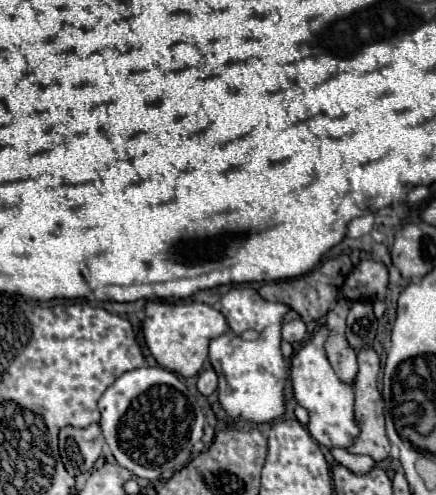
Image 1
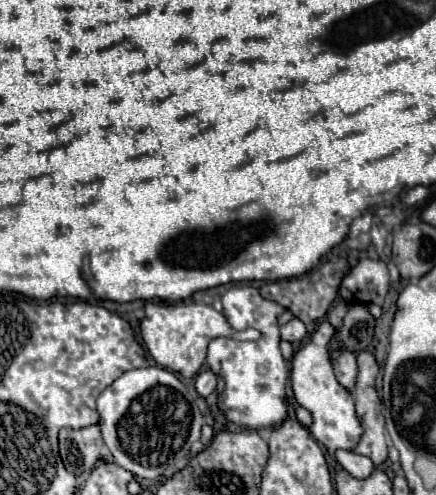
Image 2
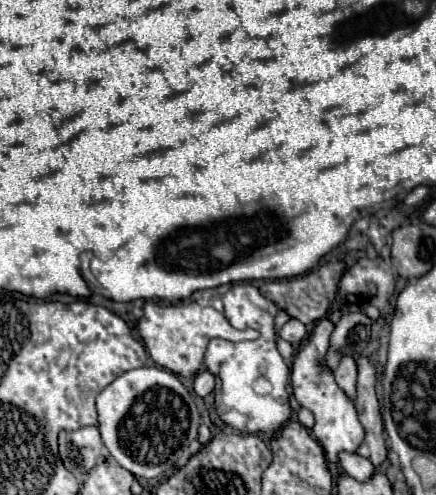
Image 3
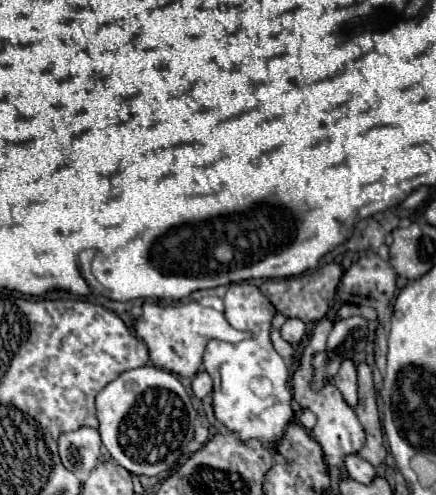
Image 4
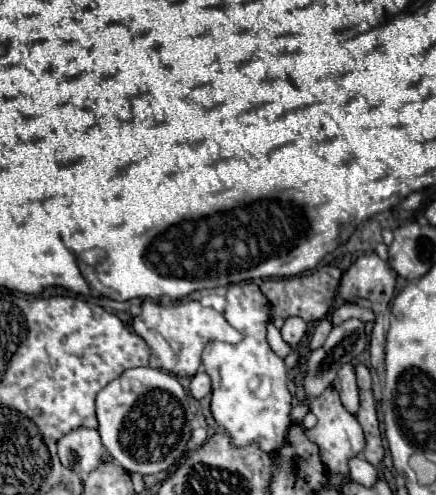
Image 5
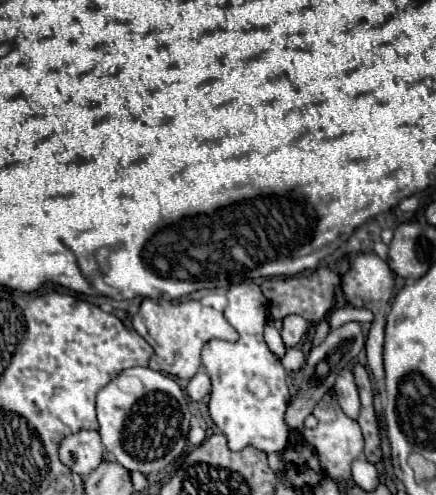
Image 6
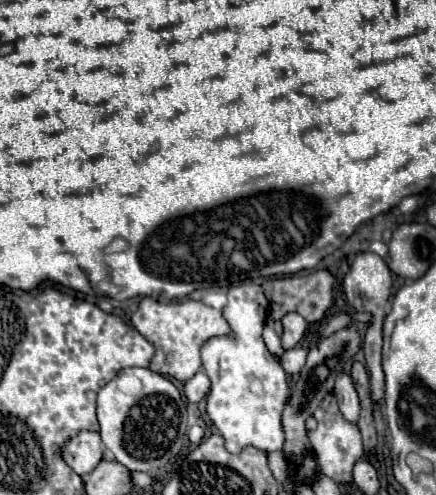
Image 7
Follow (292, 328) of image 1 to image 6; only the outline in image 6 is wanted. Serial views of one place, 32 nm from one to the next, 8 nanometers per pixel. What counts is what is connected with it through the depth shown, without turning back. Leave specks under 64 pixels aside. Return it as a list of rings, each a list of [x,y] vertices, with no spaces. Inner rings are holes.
[[[286,316],[284,318],[284,326],[282,326],[282,340],[288,348],[294,348],[302,336],[306,334],[306,328],[308,328],[308,322],[300,316]]]

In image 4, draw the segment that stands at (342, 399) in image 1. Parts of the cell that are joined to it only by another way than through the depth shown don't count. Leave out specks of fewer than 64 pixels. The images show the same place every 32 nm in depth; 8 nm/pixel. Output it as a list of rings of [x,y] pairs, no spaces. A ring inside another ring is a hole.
[[[322,318],[322,320],[316,324],[308,346],[304,348],[302,356],[296,360],[296,370],[294,370],[292,382],[294,382],[294,398],[296,398],[296,402],[298,402],[302,408],[306,406],[308,410],[312,410],[312,412],[316,414],[316,418],[318,418],[318,422],[316,422],[316,426],[312,428],[310,434],[312,434],[314,440],[322,446],[324,460],[326,460],[330,466],[342,468],[342,458],[344,458],[346,454],[356,454],[356,452],[362,448],[362,444],[364,444],[364,428],[360,426],[354,408],[344,400],[342,392],[334,386],[332,380],[326,380],[320,390],[316,390],[316,388],[312,386],[312,382],[314,382],[314,366],[312,366],[312,360],[314,360],[314,356],[316,356],[318,352],[324,352],[324,350],[326,350],[326,338],[328,338],[328,332],[330,332],[330,330],[332,330],[332,324],[328,322],[328,318]]]

